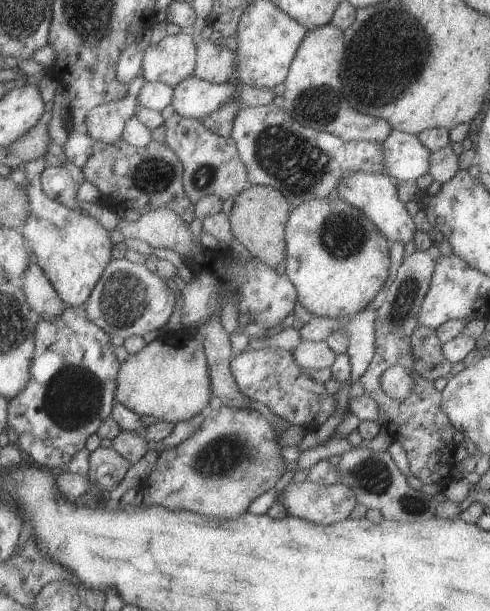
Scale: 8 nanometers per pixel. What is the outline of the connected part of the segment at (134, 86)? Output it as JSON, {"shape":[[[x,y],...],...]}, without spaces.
{"shape":[[[141,69],[141,73],[128,84],[128,95],[124,99],[99,105],[98,108],[93,109],[88,117],[88,134],[90,134],[96,141],[102,140],[109,144],[121,140],[124,135],[127,121],[138,115],[138,111],[141,108],[139,101],[140,92],[146,83],[143,69]]]}

